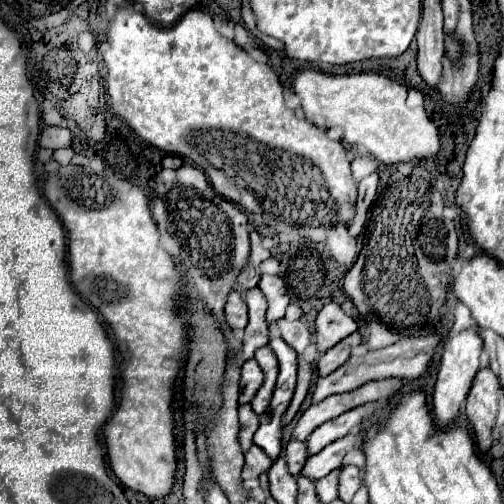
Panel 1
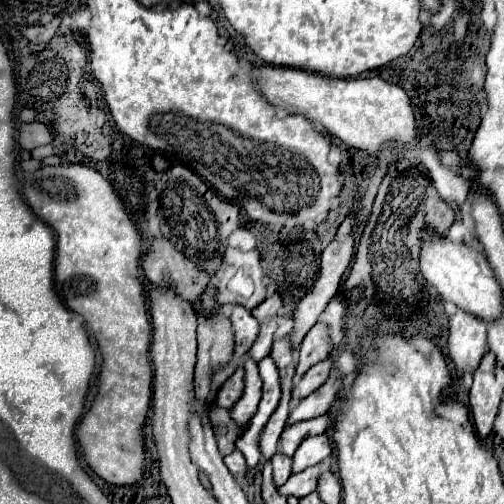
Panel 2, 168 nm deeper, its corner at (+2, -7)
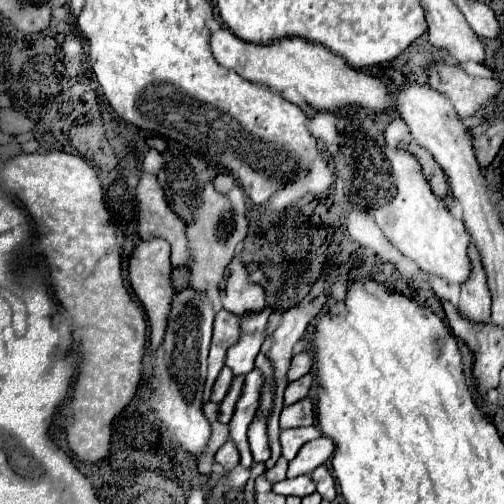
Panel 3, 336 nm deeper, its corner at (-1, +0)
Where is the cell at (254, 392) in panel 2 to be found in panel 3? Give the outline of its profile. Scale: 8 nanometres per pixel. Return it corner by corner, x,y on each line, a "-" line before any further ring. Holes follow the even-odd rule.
234,376
226,398
220,402
218,420
224,422
224,424
228,424
230,418
232,418
232,414
234,414
234,406
236,406
236,400
238,400
238,396
240,396
240,390
242,390
242,380
244,380
244,376

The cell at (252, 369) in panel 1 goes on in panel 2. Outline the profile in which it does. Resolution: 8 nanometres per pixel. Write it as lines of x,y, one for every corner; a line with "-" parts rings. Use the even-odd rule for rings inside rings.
239,367
219,389
219,407
231,409
243,395
243,385
245,385
245,369

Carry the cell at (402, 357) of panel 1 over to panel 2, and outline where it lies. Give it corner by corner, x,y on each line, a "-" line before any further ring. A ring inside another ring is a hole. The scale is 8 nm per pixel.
337,375
335,379
329,379
327,383
323,383
317,391
313,391
311,395
299,401
299,405
289,415
289,423
307,421
327,413
327,409
337,401
341,387
343,387
343,375

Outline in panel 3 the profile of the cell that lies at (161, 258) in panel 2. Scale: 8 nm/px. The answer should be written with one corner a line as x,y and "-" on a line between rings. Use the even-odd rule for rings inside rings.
140,168
140,182
136,188
136,208
138,208
138,234
140,238
150,238
150,236
162,236
164,240
170,242
172,246
172,266
186,266
188,262
188,248
186,248
186,232
184,232
184,220
170,208
162,186
156,180
156,174
146,172

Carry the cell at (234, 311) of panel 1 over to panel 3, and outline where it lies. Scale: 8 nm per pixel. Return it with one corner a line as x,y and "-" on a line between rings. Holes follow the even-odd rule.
172,268
172,282
176,292
180,292
180,288
188,286
188,270
186,268

